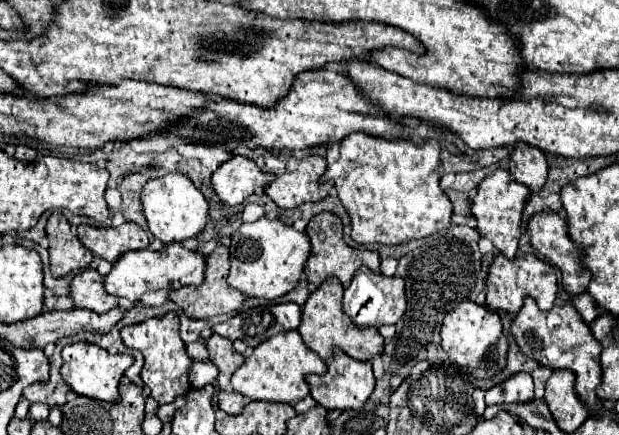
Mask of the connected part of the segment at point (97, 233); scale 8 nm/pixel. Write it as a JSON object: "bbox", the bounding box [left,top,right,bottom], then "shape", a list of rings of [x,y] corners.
{"bbox":[77,223,147,263],"shape":[[[123,223],[121,227],[93,227],[79,225],[77,237],[97,257],[115,263],[119,255],[131,249],[147,249],[147,233],[137,223]]]}

